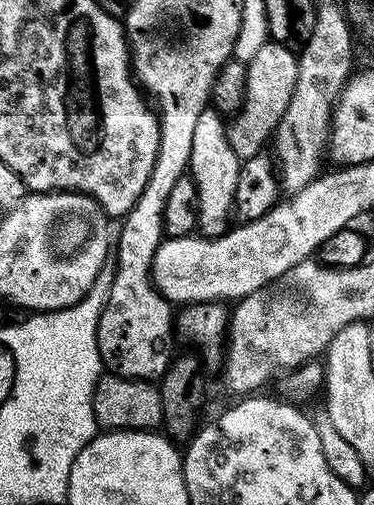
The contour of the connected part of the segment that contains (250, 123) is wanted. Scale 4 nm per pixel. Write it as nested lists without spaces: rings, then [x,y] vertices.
[[[267,41],[260,45],[256,57],[246,64],[248,85],[242,108],[229,120],[228,130],[230,144],[238,159],[250,159],[259,154],[262,147],[271,142],[272,136],[278,129],[278,123],[288,109],[292,93],[296,89],[296,75],[298,73],[298,55],[291,48],[282,43]]]

